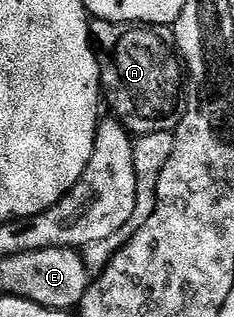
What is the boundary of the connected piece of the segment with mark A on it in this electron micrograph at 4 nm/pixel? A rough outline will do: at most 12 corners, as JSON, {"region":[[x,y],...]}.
{"region":[[92,19],[105,104],[136,137],[179,127],[166,27]]}

